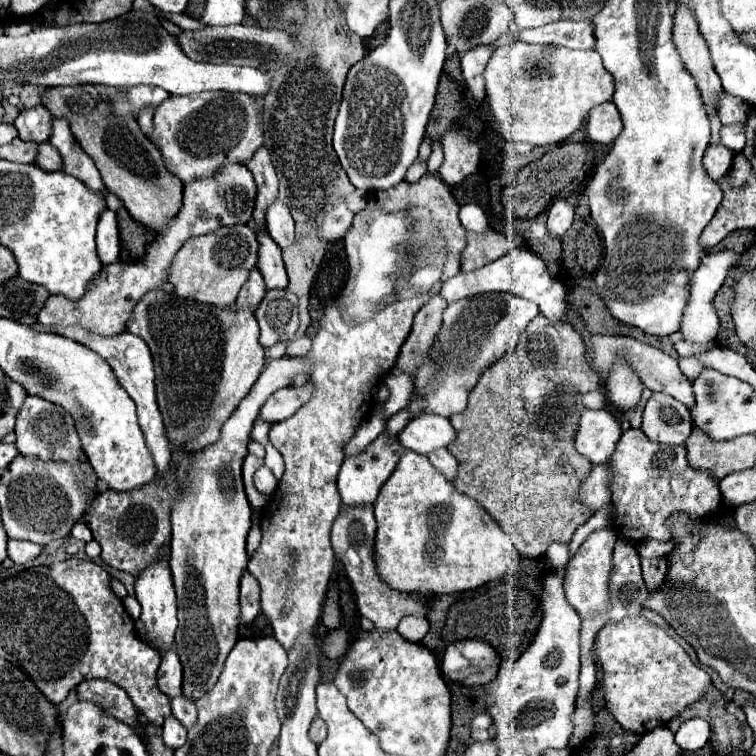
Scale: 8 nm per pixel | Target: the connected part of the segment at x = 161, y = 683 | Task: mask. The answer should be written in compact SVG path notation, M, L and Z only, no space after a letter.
M174 650L162 652L162 664L158 668L158 688L170 698L182 692L182 664Z

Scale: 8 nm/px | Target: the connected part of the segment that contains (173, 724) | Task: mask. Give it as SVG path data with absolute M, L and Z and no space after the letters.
M168 716L168 720L164 720L162 738L170 748L180 748L186 742L186 728L180 724L180 720L176 720L176 716Z

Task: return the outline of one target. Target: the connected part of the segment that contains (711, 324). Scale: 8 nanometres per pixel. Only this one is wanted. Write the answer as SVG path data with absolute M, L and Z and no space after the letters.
M722 250L722 252L712 252L712 254L706 254L698 266L698 270L694 272L692 276L692 294L690 294L690 302L684 310L684 320L682 320L682 332L686 336L686 340L690 342L708 342L708 340L714 340L716 338L716 332L718 332L718 316L716 316L716 310L712 306L712 298L716 294L716 290L722 286L728 270L740 260L740 254L736 252L730 252L730 250Z

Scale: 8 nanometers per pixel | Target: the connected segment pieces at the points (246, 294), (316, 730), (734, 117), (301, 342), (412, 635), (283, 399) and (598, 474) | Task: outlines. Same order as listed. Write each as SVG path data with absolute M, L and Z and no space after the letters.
M252 268L248 282L244 284L244 288L238 294L236 306L256 308L260 304L260 300L264 298L264 294L266 294L266 286L264 286L264 280L262 280L262 274L260 274L258 268Z
M316 716L314 722L312 722L312 726L310 726L310 738L316 744L320 744L326 738L326 724L324 724L324 720L320 720L320 716Z
M724 92L724 96L720 96L720 112L718 118L722 120L722 124L742 124L746 120L746 112L748 112L748 104L744 104L744 100L736 100L734 96L728 96L728 92Z
M308 336L304 338L298 338L298 340L292 340L286 348L286 356L294 356L294 358L300 358L300 356L306 356L306 352L310 350L312 346L312 340Z
M408 616L398 624L398 632L410 642L420 642L428 632L428 620L420 616Z
M304 384L300 388L294 388L294 386L280 388L266 400L266 404L260 410L258 420L268 422L268 424L284 422L310 398L310 394L312 394L310 384Z
M608 464L594 466L590 476L580 488L580 500L586 506L590 506L592 512L596 512L604 504L611 502L611 491L608 488L610 482L612 482L612 468L608 468Z

